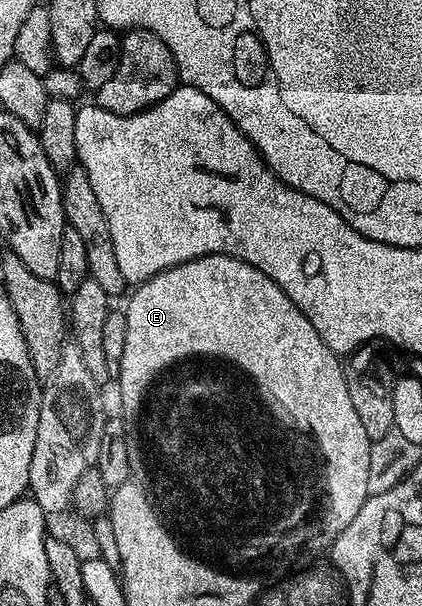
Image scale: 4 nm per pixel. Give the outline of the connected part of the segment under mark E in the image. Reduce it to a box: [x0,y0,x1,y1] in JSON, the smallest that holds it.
[117,256,373,576]

